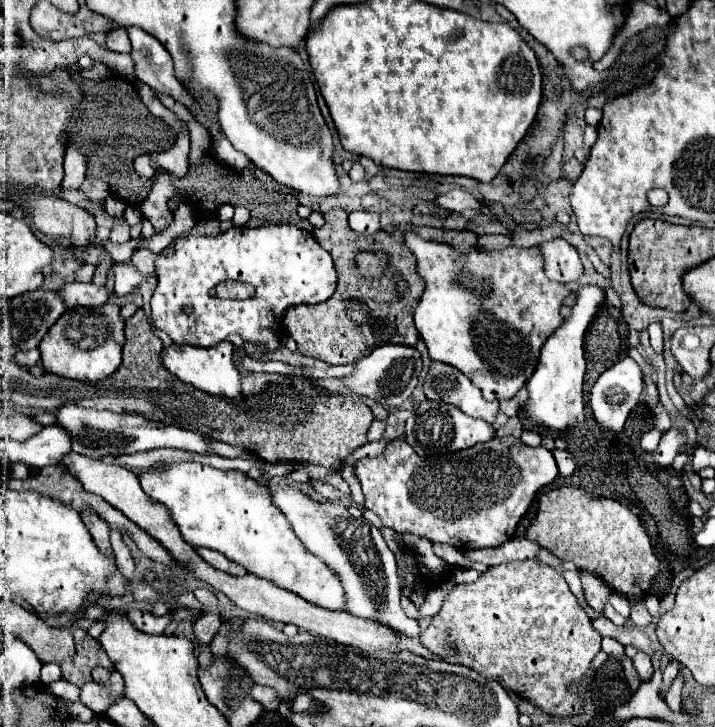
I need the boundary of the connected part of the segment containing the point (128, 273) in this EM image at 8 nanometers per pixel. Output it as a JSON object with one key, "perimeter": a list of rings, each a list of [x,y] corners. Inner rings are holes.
{"perimeter":[[[114,263],[114,295],[124,297],[144,281],[144,275],[130,263]]]}

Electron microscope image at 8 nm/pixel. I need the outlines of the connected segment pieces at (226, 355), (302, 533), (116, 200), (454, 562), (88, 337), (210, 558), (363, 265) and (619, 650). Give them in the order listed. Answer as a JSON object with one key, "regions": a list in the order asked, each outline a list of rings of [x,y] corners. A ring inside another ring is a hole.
{"regions":[[[[224,341],[218,343],[216,347],[166,347],[162,351],[162,359],[160,359],[162,367],[168,369],[172,375],[176,375],[180,381],[190,383],[194,387],[198,387],[200,391],[206,391],[210,395],[224,395],[228,399],[236,399],[240,397],[240,373],[236,371],[234,363],[232,363],[232,343]]],[[[280,485],[278,489],[270,487],[270,493],[306,549],[324,559],[324,563],[328,563],[340,575],[340,581],[344,583],[348,595],[348,613],[364,619],[376,619],[408,637],[420,635],[420,623],[406,617],[400,607],[400,585],[394,553],[382,545],[382,541],[376,541],[376,537],[372,539],[372,533],[378,531],[376,527],[360,527],[356,525],[356,519],[348,515],[346,507],[338,503],[316,503],[292,485]],[[340,523],[348,525],[344,529],[338,529]]],[[[110,195],[104,205],[106,205],[106,213],[112,215],[112,217],[122,217],[122,213],[126,209],[126,203],[120,197],[116,197],[116,195]]],[[[436,543],[436,545],[434,545],[434,553],[436,553],[440,559],[444,559],[450,567],[473,568],[479,573],[486,572],[488,568],[482,563],[468,561],[468,559],[464,557],[464,553],[462,553],[462,551],[458,551],[458,549],[456,549],[456,547],[452,547],[452,545]]],[[[104,303],[98,309],[74,307],[68,309],[44,335],[38,349],[42,355],[42,365],[48,373],[76,381],[100,381],[110,377],[122,359],[124,347],[124,321],[120,319],[120,307],[114,303]]],[[[198,547],[198,549],[196,549],[196,553],[198,553],[202,559],[206,559],[212,567],[222,569],[222,571],[226,571],[226,573],[230,573],[230,575],[244,575],[244,573],[246,573],[246,569],[244,569],[244,567],[240,567],[240,565],[232,563],[230,559],[226,559],[226,557],[224,557],[222,553],[218,553],[218,551]]],[[[358,251],[356,253],[356,267],[364,277],[382,275],[388,269],[388,253],[386,251]]],[[[604,637],[602,639],[602,651],[612,655],[612,657],[624,657],[624,647],[618,641],[614,641],[614,639],[606,639]]]]}

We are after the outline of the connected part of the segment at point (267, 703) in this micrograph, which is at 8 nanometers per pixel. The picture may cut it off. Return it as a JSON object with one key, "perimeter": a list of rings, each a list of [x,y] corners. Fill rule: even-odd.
{"perimeter":[[[254,685],[250,689],[250,699],[258,701],[266,711],[276,711],[280,705],[276,691],[272,691],[272,687],[266,687],[266,685]]]}

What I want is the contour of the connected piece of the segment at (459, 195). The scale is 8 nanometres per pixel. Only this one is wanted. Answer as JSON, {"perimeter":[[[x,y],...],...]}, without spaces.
{"perimeter":[[[454,189],[436,198],[438,205],[450,212],[462,212],[466,209],[480,209],[482,204],[469,192]]]}

